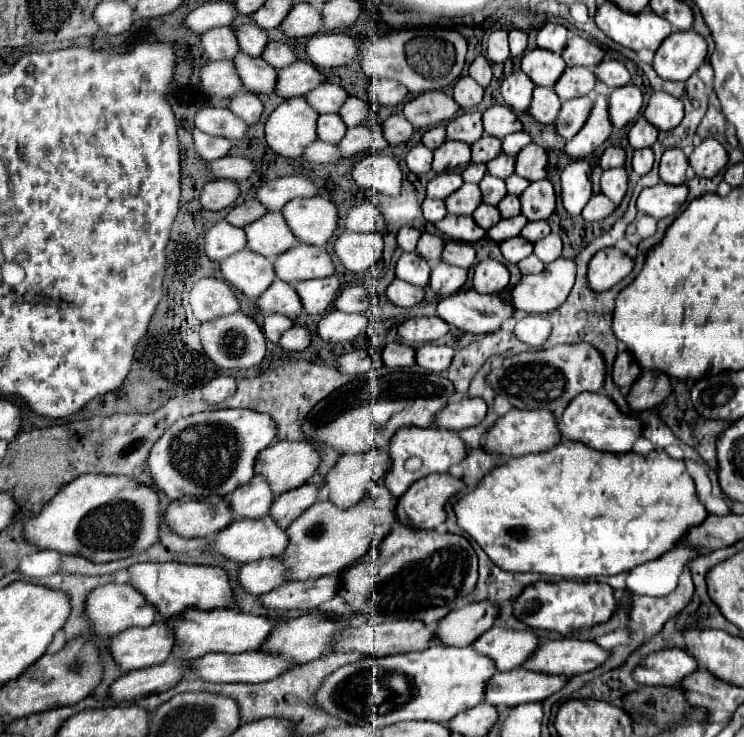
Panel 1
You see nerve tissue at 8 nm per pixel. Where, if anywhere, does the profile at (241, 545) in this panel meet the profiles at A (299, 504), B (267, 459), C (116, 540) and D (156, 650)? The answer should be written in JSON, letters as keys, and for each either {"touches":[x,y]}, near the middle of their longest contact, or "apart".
{"A":{"touches":[275,522]},"B":"apart","C":"apart","D":"apart"}

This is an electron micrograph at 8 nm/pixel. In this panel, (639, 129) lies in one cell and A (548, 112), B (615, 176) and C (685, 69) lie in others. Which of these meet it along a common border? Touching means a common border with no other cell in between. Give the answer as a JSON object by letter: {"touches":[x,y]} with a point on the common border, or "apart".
{"A":"apart","B":"apart","C":"apart"}

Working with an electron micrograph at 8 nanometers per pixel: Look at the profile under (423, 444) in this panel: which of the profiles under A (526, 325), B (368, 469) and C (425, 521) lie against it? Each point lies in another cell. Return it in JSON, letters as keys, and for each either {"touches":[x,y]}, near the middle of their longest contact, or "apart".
{"A":"apart","B":{"touches":[387,466]},"C":{"touches":[421,478]}}

